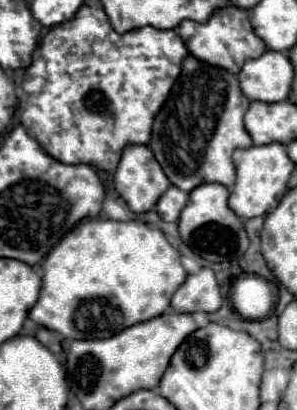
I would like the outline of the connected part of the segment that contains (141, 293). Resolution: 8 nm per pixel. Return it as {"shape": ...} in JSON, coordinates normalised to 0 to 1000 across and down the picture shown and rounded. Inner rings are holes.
{"shape":[[[340,529],[293,532],[290,539],[269,539],[242,561],[236,561],[168,617],[148,637],[148,676],[141,676],[141,710],[135,710],[135,724],[121,734],[121,744],[101,754],[101,778],[128,793],[148,793],[215,822],[236,822],[236,827],[343,827],[343,822],[377,822],[391,812],[404,812],[411,802],[424,802],[431,793],[458,793],[471,783],[498,783],[512,773],[532,773],[545,768],[566,749],[572,749],[572,729],[579,729],[579,715],[620,690],[626,680],[626,661],[606,641],[606,617],[599,607],[586,607],[566,583],[552,578],[552,568],[539,559],[512,559],[505,549],[492,544],[465,544],[465,539],[377,539],[377,534],[347,534]]]}

